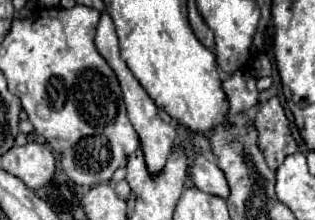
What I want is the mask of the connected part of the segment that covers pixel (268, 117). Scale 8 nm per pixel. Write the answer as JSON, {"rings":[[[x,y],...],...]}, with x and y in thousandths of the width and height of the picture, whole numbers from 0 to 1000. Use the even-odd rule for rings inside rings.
{"rings":[[[867,441],[848,468],[822,477],[822,505],[810,523],[810,586],[822,677],[841,705],[848,750],[879,777],[898,723],[943,686],[917,541],[892,486],[886,441]]]}

